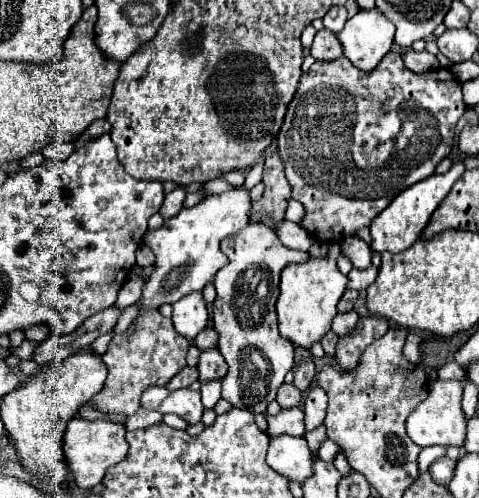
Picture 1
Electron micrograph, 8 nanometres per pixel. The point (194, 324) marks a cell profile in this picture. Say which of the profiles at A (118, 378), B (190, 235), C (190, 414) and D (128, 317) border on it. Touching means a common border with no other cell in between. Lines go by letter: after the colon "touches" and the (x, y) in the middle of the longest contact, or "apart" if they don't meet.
A: touches (177, 331)
B: touches (186, 295)
C: apart
D: apart

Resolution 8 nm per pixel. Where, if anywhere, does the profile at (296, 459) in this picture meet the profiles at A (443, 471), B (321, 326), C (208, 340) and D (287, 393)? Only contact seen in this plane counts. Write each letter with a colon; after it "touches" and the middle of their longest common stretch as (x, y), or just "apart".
A: apart
B: apart
C: apart
D: apart

